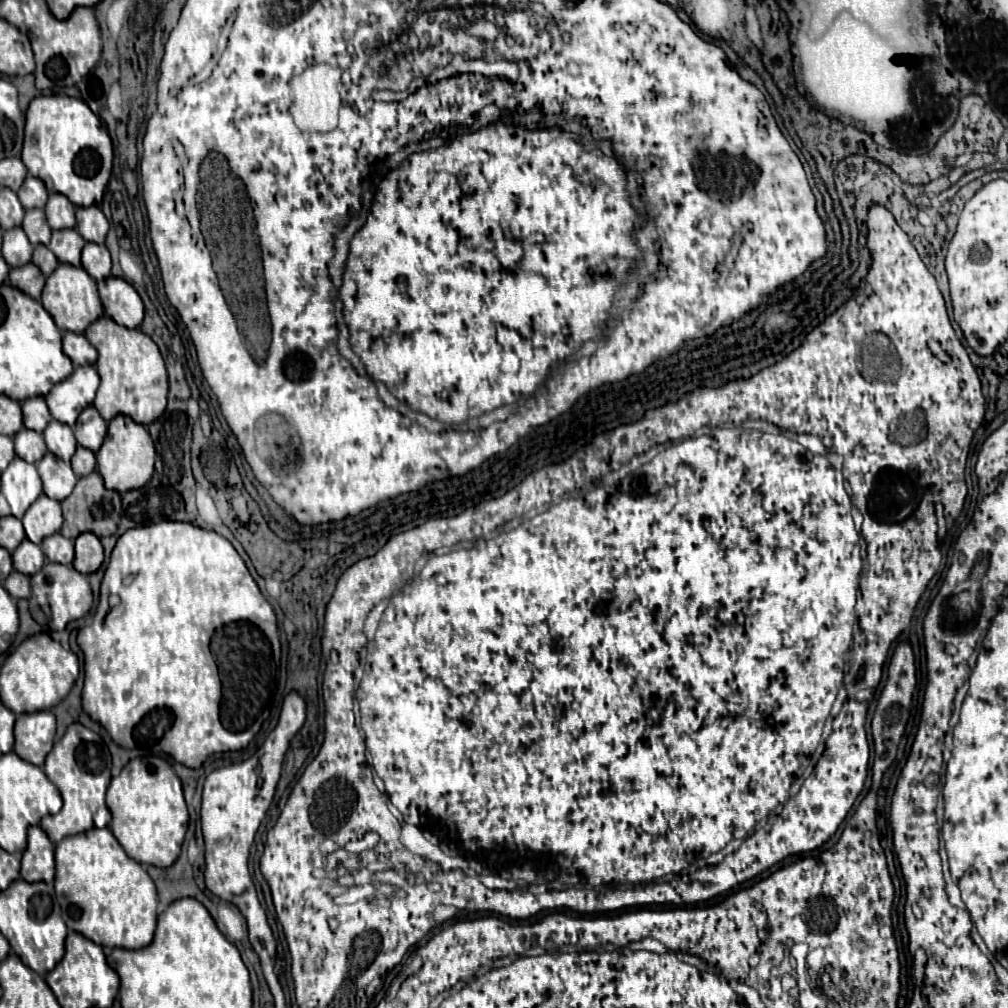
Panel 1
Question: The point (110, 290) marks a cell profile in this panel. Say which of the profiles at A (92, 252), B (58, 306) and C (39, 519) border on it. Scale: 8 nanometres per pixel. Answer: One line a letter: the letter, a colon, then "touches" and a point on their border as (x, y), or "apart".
A: touches (105, 277)
B: touches (100, 298)
C: apart

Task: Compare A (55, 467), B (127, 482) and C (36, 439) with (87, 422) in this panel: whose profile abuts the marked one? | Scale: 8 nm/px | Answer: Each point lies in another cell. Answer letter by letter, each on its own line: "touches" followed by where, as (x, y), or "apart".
A: apart
B: touches (104, 438)
C: apart

